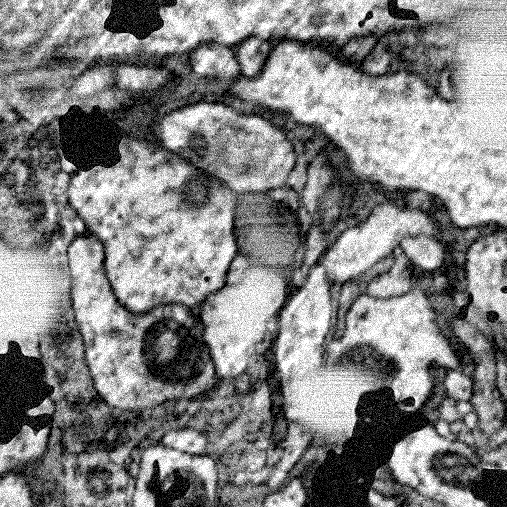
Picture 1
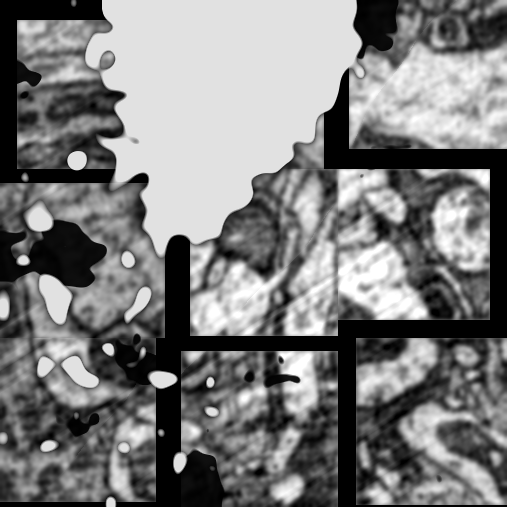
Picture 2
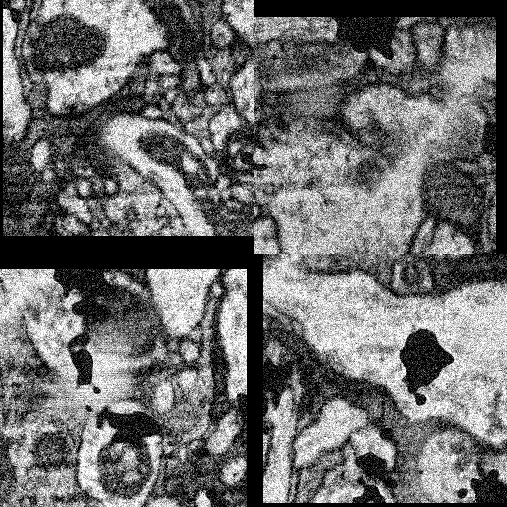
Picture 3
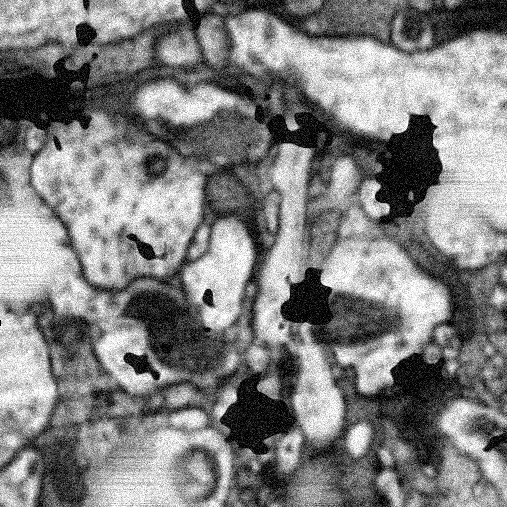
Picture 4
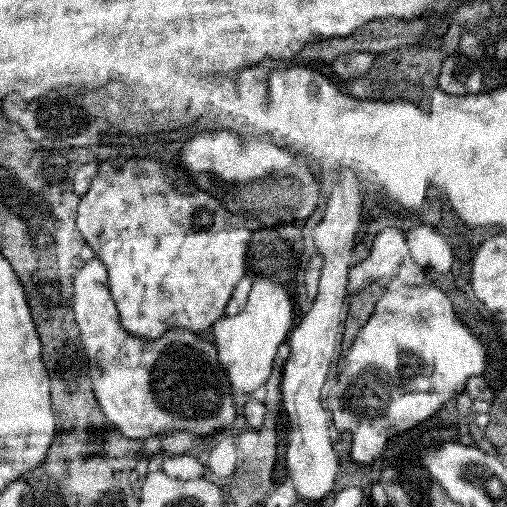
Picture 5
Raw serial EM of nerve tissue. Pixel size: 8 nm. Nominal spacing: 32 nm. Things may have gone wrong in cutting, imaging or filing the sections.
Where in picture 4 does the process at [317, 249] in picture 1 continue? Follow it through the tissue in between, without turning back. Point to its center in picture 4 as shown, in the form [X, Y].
[272, 202]

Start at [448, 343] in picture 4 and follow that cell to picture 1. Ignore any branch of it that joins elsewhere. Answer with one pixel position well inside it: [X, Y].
[459, 386]

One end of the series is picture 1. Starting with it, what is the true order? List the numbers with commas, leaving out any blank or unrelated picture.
1, 2, 3, 5, 4

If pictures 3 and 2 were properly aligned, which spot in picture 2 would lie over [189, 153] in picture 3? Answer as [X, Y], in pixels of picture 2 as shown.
[495, 446]

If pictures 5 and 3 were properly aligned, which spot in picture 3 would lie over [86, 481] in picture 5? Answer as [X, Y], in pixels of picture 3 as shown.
[26, 425]

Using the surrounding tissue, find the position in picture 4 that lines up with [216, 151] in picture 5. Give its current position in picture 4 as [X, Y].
[163, 98]

